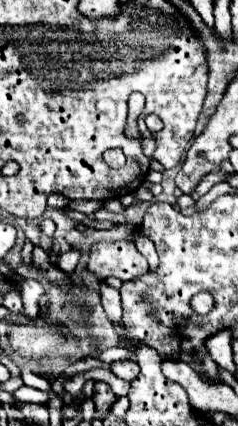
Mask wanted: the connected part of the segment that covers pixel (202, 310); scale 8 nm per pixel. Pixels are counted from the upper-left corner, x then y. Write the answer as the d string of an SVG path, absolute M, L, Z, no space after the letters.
M199 292L197 296L193 296L191 306L197 314L207 314L213 308L213 298L211 298L209 292Z

